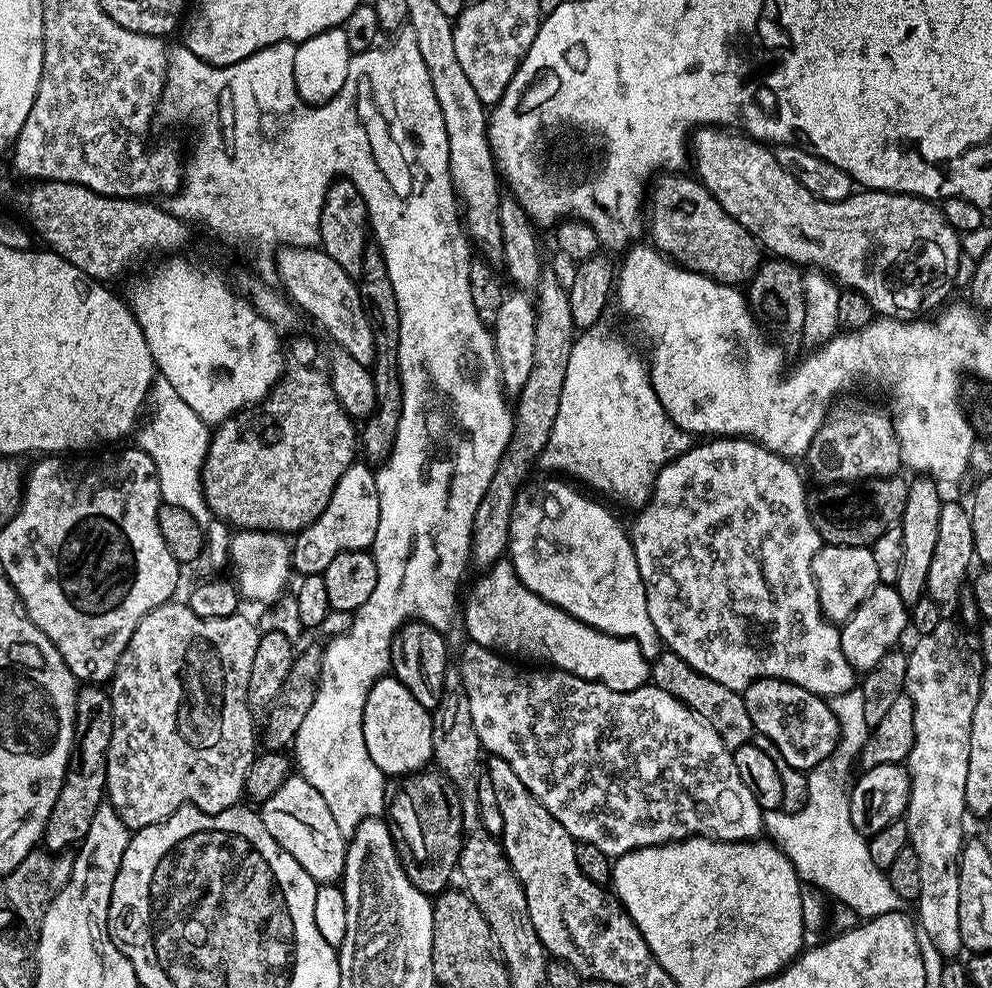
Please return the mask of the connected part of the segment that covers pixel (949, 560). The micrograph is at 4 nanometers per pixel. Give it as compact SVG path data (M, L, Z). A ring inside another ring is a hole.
M945 499L938 514L938 542L934 546L934 558L930 558L930 574L926 574L926 594L938 606L941 617L952 618L959 613L975 555L971 511L956 500Z

